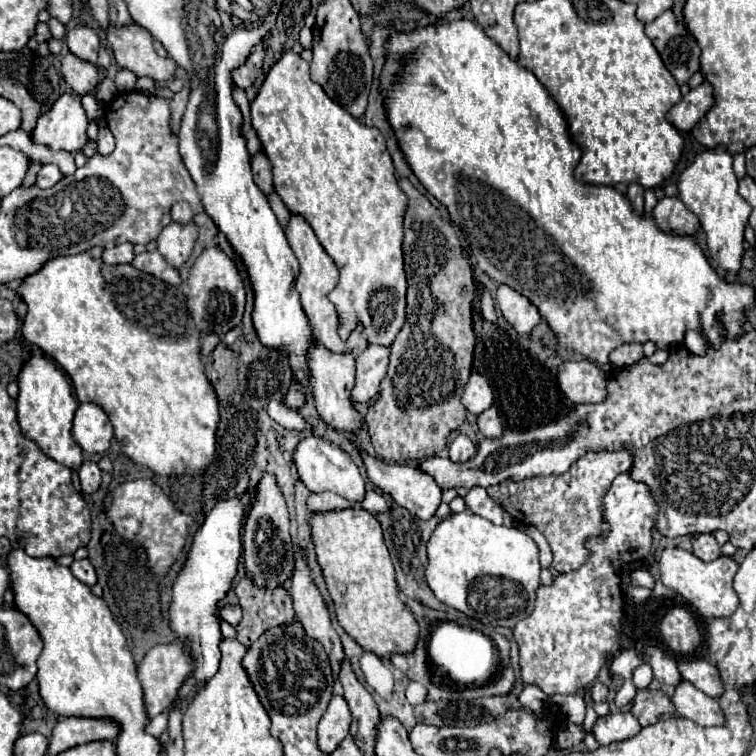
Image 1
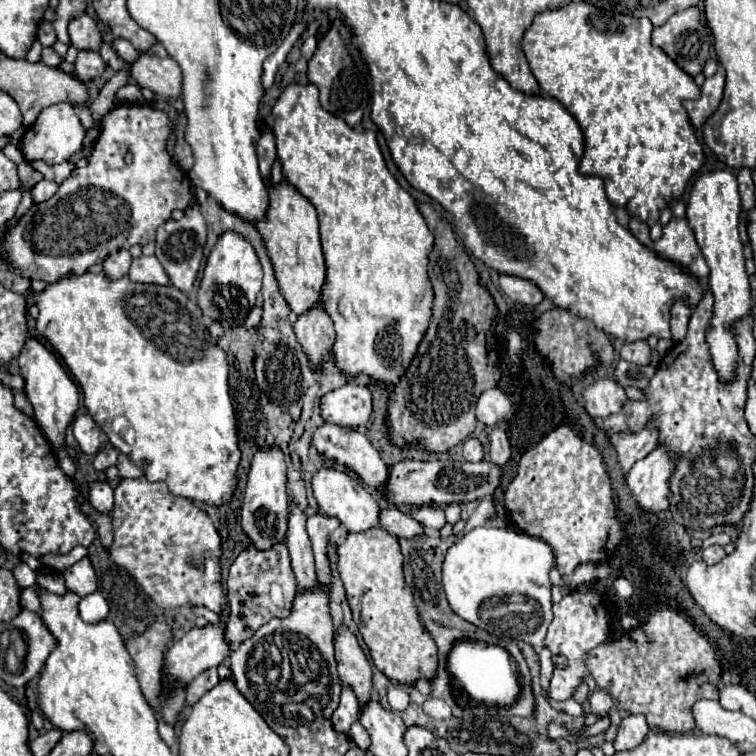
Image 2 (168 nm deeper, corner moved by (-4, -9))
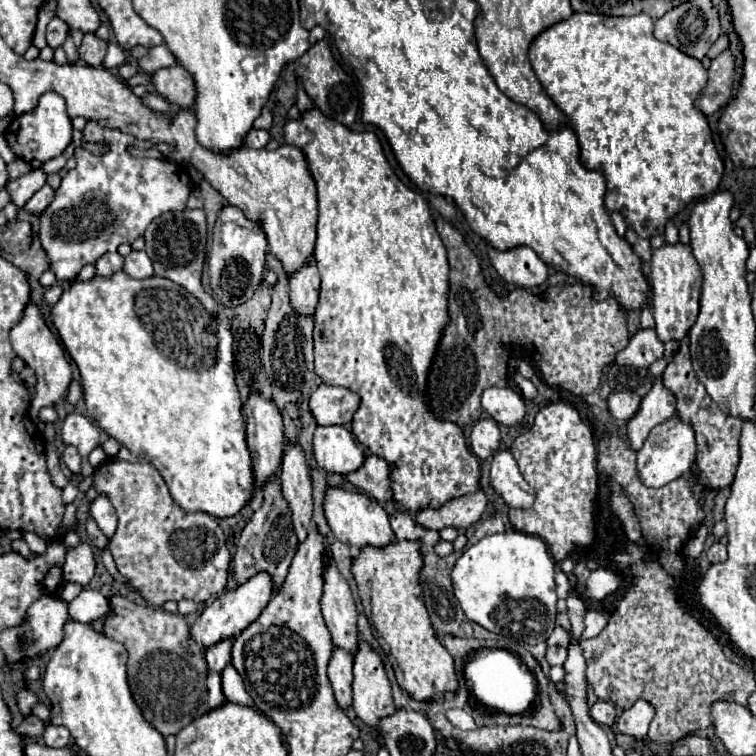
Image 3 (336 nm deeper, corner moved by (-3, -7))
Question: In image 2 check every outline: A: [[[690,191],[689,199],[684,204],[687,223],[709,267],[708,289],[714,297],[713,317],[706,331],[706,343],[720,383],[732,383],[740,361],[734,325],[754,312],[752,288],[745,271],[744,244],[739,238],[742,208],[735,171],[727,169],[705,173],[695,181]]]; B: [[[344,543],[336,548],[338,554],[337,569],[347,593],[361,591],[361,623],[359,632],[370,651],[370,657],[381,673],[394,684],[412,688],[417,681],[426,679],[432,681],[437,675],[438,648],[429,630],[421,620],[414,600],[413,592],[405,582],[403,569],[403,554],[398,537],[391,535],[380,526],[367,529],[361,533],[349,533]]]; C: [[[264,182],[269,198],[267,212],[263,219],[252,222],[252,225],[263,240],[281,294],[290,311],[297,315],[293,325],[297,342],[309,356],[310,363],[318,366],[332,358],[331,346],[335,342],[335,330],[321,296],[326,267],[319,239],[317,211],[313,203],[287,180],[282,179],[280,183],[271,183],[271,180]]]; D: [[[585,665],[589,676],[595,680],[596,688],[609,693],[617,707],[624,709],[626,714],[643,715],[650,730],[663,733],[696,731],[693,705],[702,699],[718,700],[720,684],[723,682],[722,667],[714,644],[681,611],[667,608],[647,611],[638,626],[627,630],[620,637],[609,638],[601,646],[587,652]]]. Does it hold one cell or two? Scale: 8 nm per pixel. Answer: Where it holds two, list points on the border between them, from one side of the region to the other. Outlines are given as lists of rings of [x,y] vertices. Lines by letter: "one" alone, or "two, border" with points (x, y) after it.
A: one
B: one
C: two, border (322, 305), (318, 304), (297, 315)
D: one

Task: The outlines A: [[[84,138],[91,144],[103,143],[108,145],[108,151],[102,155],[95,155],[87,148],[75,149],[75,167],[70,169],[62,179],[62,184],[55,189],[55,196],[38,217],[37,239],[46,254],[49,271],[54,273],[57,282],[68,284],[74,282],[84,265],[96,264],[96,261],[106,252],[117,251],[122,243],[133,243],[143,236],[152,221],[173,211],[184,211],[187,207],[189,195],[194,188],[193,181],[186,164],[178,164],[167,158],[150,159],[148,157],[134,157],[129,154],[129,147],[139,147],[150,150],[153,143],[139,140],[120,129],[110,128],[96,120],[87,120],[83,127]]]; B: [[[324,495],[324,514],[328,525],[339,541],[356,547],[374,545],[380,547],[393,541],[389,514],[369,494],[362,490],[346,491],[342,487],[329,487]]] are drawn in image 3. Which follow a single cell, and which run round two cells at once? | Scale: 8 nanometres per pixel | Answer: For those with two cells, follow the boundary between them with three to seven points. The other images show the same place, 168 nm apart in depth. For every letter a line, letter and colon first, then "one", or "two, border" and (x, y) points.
A: one
B: one

